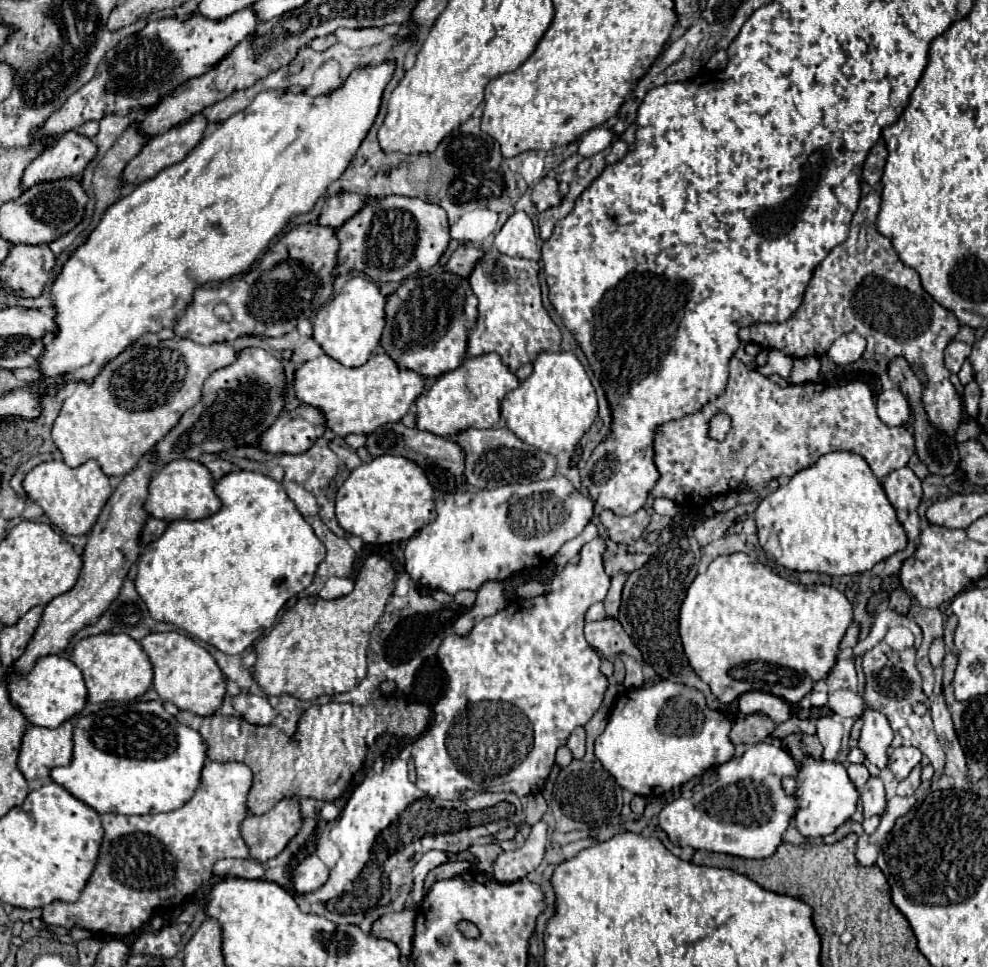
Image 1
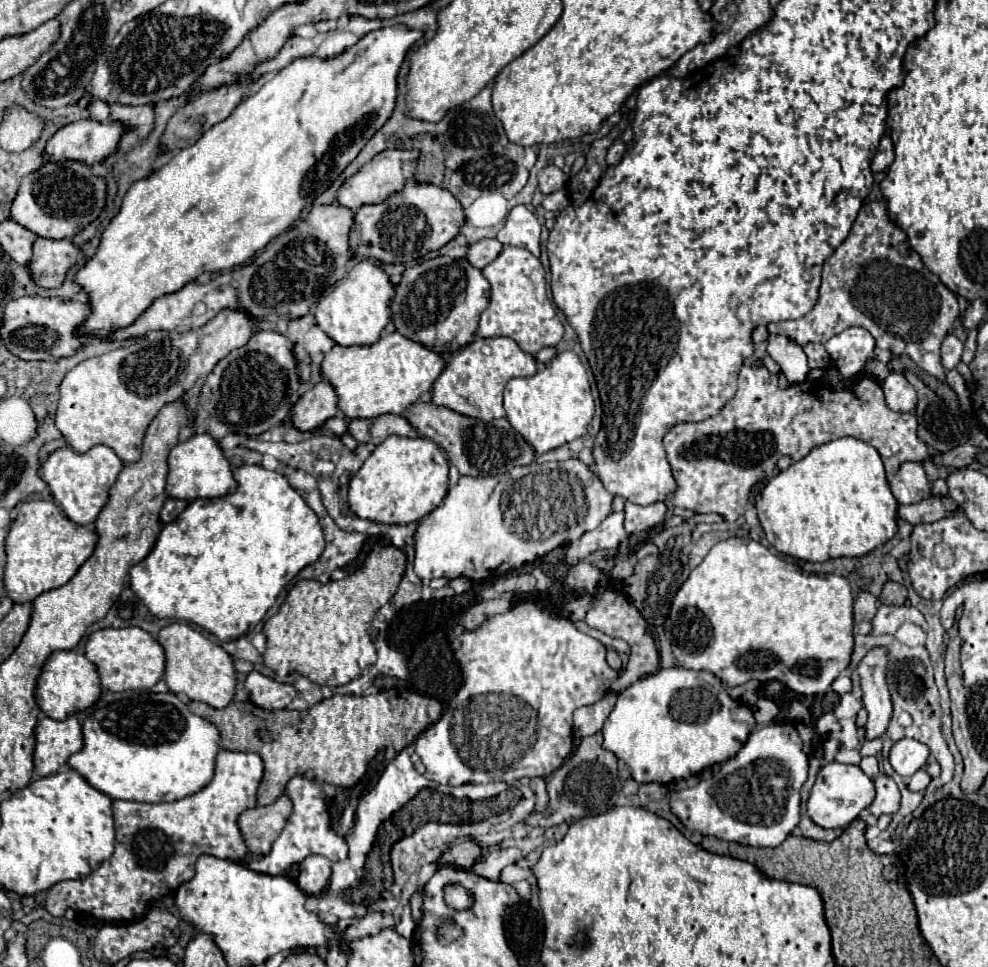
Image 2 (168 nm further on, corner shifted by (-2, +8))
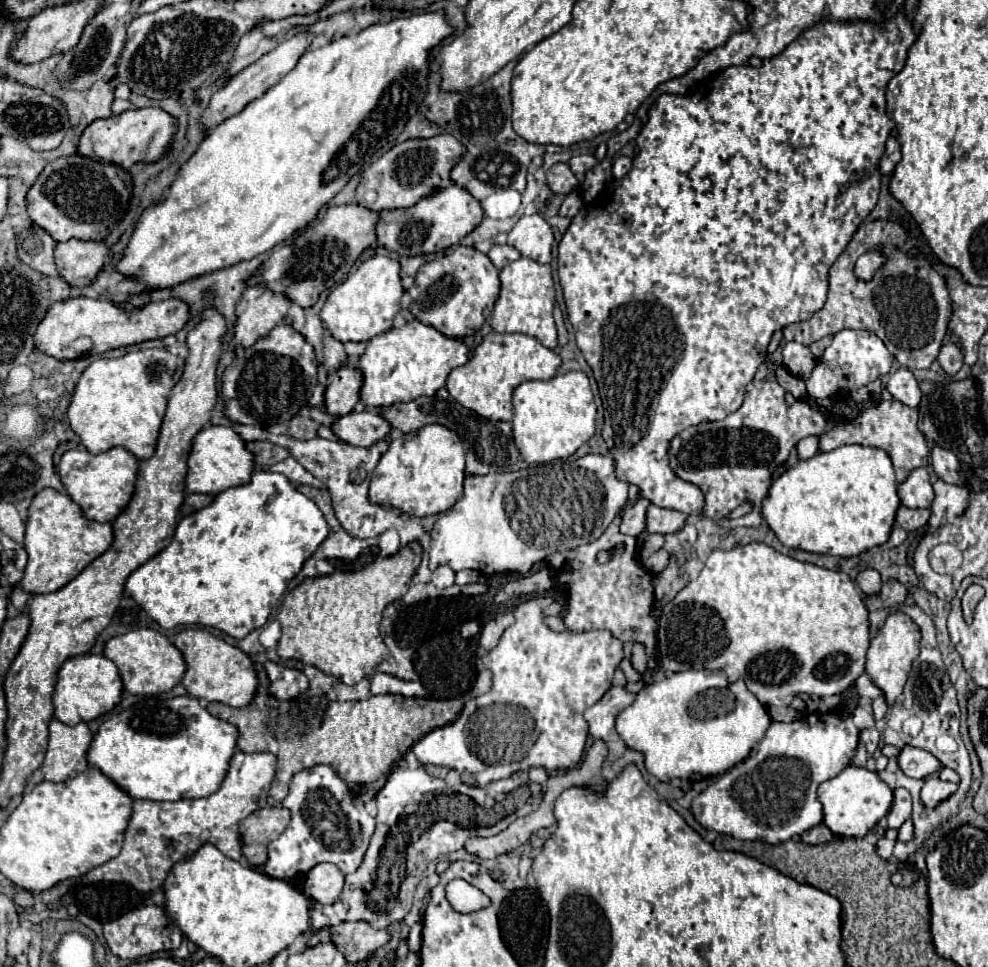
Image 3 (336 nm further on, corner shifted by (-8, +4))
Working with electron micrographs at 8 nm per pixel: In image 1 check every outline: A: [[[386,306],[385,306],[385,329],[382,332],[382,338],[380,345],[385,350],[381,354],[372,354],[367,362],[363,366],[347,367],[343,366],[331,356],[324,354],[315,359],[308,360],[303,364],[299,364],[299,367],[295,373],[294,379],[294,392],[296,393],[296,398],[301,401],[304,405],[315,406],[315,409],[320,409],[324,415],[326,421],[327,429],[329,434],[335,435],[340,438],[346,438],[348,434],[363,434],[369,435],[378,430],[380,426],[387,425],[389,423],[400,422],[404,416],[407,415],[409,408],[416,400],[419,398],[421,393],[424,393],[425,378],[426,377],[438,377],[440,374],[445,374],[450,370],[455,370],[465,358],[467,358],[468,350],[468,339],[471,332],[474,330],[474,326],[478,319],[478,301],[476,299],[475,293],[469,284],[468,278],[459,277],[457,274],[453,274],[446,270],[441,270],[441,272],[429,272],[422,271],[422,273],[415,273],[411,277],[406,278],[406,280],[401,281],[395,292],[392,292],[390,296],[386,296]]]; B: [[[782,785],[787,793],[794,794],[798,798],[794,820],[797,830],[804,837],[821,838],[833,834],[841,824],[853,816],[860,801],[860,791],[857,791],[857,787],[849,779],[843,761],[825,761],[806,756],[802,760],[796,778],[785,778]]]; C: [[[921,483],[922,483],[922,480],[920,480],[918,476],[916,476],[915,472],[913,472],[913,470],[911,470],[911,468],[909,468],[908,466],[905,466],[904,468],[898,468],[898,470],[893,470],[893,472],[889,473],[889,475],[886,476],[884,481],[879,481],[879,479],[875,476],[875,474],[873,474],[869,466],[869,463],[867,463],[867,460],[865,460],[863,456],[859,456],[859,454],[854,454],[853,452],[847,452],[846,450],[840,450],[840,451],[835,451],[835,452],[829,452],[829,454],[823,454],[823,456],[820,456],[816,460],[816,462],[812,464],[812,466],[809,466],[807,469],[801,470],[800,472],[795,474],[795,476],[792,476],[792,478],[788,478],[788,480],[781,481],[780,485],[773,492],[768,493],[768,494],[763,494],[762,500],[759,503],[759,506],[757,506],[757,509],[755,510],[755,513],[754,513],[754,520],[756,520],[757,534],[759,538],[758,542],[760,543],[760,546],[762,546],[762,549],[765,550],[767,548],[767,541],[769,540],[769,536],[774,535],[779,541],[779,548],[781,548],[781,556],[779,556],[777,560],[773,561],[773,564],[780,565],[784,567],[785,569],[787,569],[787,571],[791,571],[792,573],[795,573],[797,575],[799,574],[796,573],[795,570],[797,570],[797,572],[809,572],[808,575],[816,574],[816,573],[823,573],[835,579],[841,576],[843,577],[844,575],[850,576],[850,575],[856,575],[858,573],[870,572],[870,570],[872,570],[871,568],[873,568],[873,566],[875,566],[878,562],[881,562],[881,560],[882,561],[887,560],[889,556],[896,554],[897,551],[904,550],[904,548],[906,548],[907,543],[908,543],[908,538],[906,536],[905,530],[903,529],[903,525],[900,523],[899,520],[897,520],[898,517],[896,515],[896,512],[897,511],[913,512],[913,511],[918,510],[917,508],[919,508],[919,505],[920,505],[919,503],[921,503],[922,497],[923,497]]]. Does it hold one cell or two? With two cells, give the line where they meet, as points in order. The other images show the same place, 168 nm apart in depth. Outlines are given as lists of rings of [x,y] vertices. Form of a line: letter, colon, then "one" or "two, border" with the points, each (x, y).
A: two, border (384, 352), (401, 367), (417, 371), (425, 377)
B: one
C: two, border (882, 481), (881, 484), (886, 498), (896, 511)

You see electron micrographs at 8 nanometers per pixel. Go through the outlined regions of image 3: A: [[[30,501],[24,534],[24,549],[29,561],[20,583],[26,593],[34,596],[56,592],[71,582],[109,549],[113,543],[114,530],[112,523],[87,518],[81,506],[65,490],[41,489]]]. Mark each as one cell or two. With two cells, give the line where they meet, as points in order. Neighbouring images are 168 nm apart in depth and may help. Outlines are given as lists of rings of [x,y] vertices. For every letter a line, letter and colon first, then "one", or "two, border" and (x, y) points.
A: one

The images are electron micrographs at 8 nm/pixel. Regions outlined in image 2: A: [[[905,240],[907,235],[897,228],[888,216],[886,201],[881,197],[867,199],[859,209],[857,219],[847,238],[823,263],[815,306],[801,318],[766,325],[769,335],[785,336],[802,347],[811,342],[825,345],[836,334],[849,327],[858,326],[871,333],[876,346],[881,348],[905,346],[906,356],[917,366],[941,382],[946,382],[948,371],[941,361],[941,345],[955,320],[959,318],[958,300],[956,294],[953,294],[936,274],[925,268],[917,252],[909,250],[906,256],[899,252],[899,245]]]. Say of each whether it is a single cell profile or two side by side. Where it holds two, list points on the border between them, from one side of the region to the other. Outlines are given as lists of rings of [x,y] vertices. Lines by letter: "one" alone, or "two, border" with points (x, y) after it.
A: one

